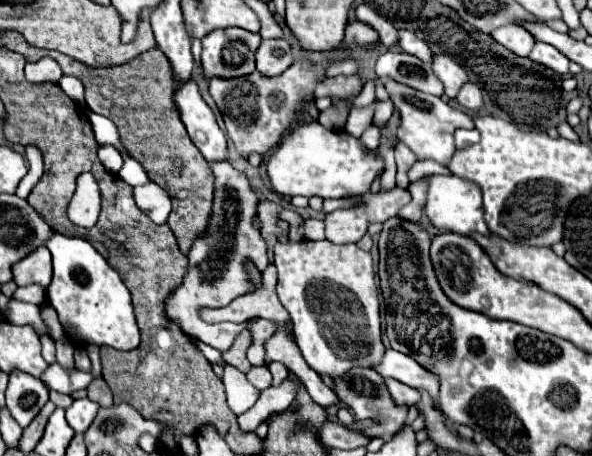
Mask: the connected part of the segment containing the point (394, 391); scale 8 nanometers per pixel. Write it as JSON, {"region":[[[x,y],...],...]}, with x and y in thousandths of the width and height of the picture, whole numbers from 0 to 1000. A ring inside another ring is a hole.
{"region":[[[650,831],[650,840],[654,840],[654,853],[657,853],[660,871],[671,884],[698,888],[698,884],[704,884],[711,875],[711,862],[704,853],[698,853],[698,849],[691,849],[691,844],[681,844],[681,840],[667,836],[667,831]]]}

